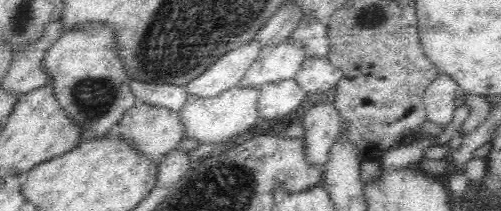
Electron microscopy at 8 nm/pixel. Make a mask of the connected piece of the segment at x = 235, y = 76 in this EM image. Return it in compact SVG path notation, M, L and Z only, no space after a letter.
M253 39L216 59L203 73L185 85L189 96L216 96L227 88L237 86L261 51Z

